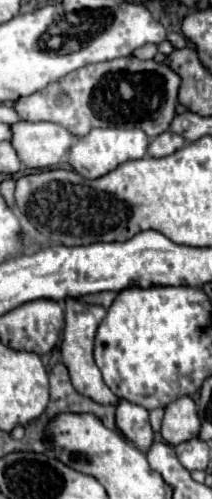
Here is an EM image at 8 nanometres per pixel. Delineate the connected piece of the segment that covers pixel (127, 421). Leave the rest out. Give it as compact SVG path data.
M121 399L117 405L117 411L115 411L115 425L121 431L125 441L133 443L143 453L149 451L149 447L153 443L153 433L151 433L151 427L145 425L143 407Z

